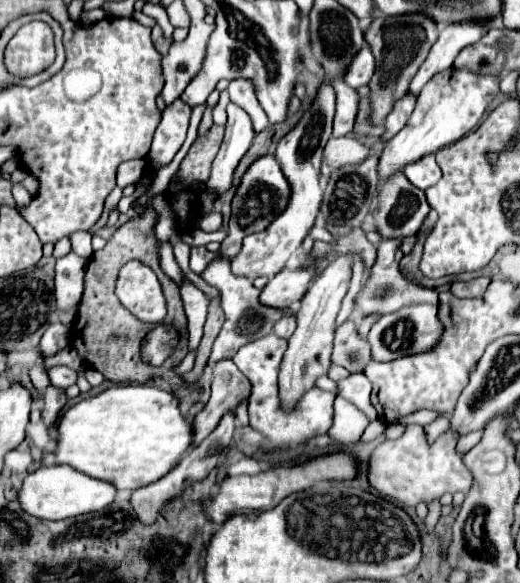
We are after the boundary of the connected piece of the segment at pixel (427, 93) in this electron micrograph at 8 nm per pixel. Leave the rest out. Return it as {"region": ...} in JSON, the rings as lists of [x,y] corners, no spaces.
{"region":[[[452,67],[436,73],[420,91],[416,109],[412,111],[406,127],[398,135],[394,135],[384,147],[378,165],[382,181],[390,177],[390,173],[404,169],[404,165],[408,165],[410,161],[418,161],[418,157],[424,157],[426,153],[436,153],[438,149],[458,141],[468,131],[472,131],[480,123],[486,107],[492,103],[498,91],[500,75],[474,73],[466,67],[462,69]]]}

